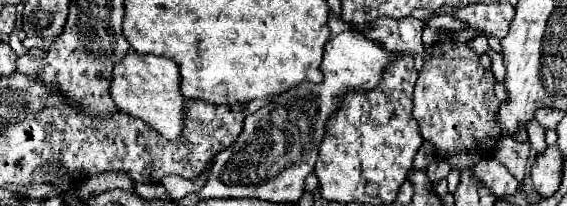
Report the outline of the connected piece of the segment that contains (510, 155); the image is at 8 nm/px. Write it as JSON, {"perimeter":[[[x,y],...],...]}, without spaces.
{"perimeter":[[[501,138],[497,148],[493,148],[493,154],[505,164],[505,168],[517,178],[523,180],[525,178],[525,164],[529,158],[529,150],[531,144],[529,142],[517,142],[513,138]]]}

